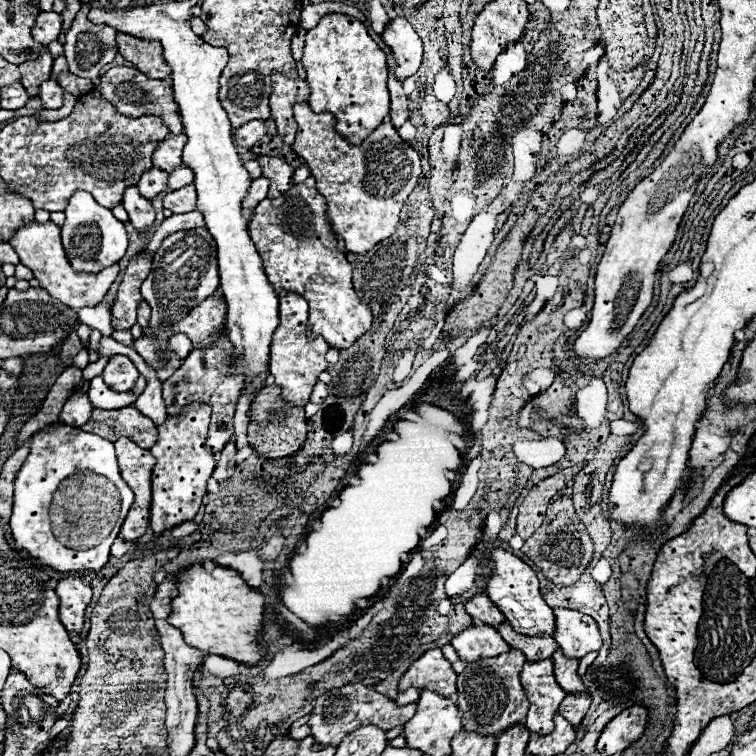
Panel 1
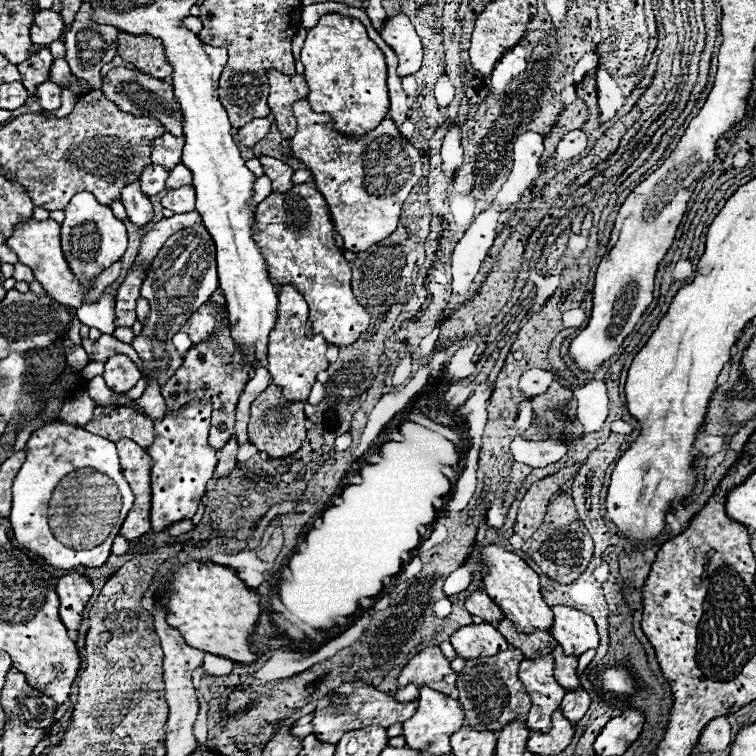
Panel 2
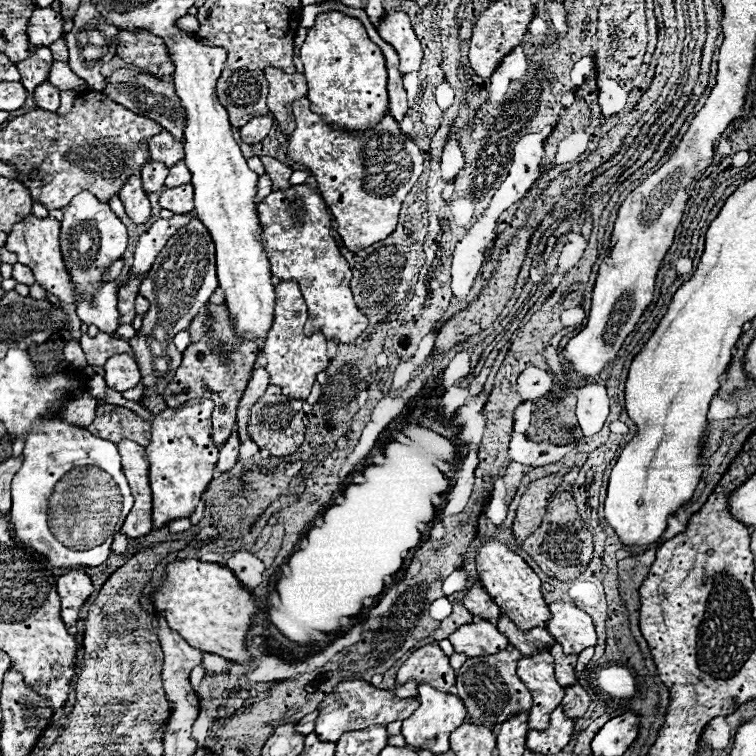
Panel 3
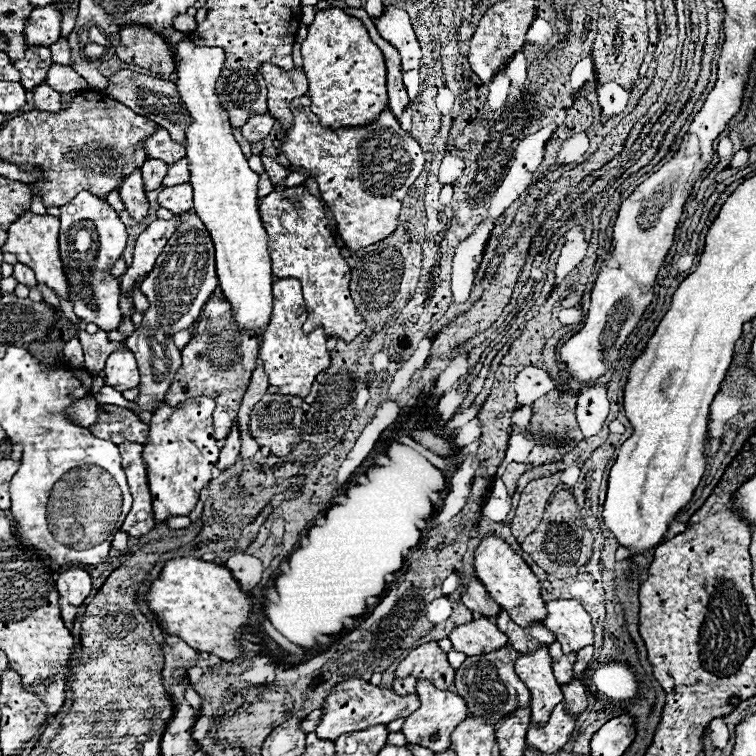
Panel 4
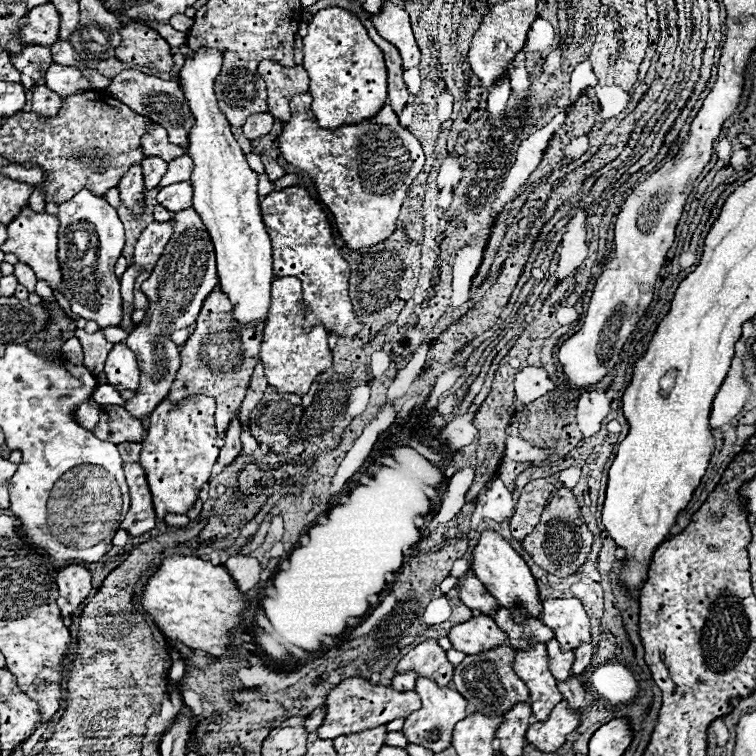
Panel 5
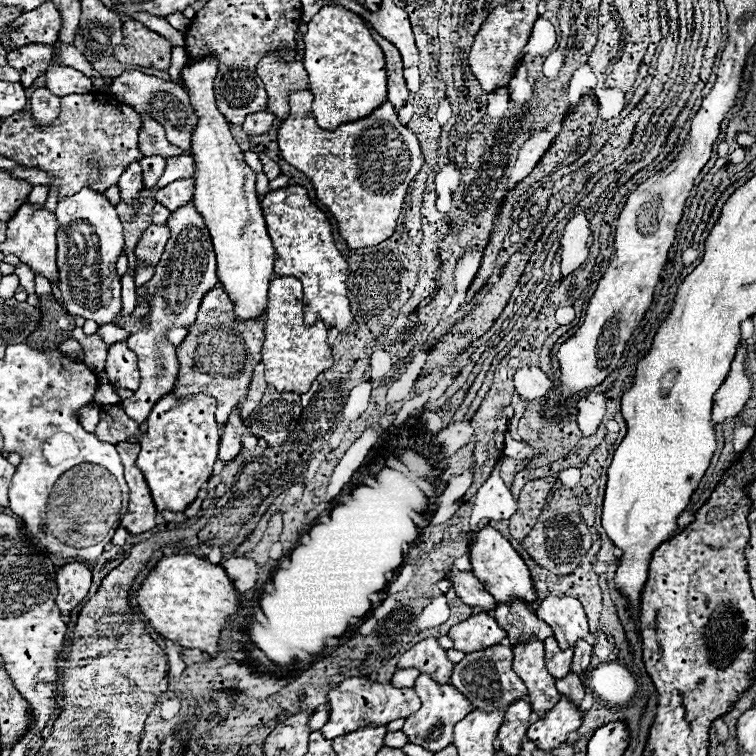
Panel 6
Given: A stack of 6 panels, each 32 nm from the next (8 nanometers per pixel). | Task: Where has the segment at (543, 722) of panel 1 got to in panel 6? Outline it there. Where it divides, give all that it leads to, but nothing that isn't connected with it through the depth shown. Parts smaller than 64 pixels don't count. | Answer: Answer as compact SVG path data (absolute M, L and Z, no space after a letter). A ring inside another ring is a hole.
M544 642L514 646L514 672L524 680L528 688L528 700L536 716L546 716L546 712L558 704L562 694L554 686L556 678L546 668Z

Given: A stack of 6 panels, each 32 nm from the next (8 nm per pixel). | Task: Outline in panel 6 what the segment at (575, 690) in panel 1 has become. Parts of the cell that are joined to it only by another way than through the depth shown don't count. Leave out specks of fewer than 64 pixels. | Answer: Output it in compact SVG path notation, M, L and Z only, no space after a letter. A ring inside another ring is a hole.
M548 638L544 642L546 646L546 664L550 674L554 674L554 678L562 678L570 674L570 664L572 664L572 648L568 650L560 650L558 642L554 638Z

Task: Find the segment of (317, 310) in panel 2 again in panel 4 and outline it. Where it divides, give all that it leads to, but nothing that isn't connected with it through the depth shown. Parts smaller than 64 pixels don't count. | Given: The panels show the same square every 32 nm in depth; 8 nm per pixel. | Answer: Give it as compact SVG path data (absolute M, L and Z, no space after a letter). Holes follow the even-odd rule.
M292 186L270 192L258 206L262 226L268 236L268 250L272 258L272 274L276 278L298 278L308 308L304 332L322 328L328 338L354 340L366 322L358 314L350 296L350 266L342 258L340 248L332 236L326 208L318 196L312 196L306 186Z

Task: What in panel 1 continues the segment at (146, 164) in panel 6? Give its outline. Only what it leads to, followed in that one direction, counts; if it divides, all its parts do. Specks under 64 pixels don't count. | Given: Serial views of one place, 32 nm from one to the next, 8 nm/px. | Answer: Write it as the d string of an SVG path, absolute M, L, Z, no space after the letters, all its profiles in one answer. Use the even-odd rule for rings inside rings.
M152 168L150 172L144 172L144 174L142 174L142 178L140 178L140 182L138 182L138 192L140 192L144 198L152 200L152 198L158 196L160 192L166 192L166 188L168 188L166 182L168 182L168 174L162 172L162 170L158 170L158 168Z

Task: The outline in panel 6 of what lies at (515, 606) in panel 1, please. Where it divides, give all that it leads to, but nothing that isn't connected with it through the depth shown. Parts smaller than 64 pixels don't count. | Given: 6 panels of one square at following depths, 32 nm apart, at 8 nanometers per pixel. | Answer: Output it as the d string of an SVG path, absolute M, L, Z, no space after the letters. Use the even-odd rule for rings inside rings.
M482 528L476 534L476 542L470 548L470 560L472 560L472 572L474 576L484 584L484 588L498 600L498 602L512 602L512 600L522 600L528 604L528 608L532 608L532 612L538 610L536 604L536 590L534 590L534 582L532 576L528 572L528 566L524 564L524 560L520 558L520 554L510 546L510 542L496 532L494 528Z

